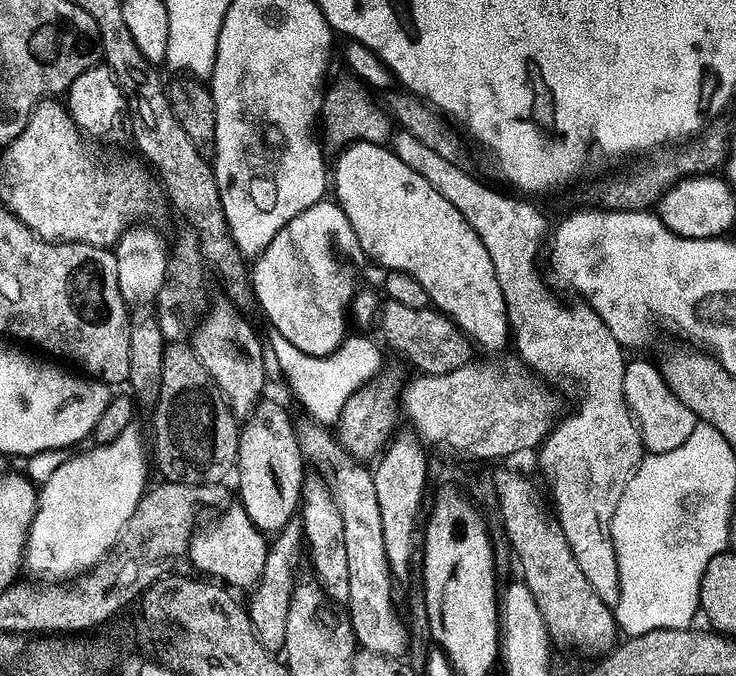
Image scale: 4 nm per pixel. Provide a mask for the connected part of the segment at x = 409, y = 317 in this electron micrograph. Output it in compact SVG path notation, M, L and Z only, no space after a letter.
M385 299L378 312L378 325L384 340L396 352L401 352L410 363L417 369L417 373L425 376L437 376L438 374L450 374L450 370L458 370L463 364L469 363L468 348L470 344L467 339L462 338L462 333L451 320L442 312L429 306L424 309L410 309L400 302Z

